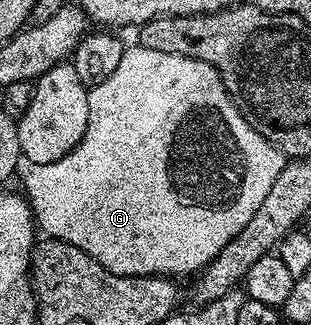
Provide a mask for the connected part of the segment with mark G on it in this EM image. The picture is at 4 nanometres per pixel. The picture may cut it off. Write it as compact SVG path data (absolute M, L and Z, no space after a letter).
M140 45L130 46L125 52L119 69L111 77L100 80L91 91L91 113L93 120L90 131L68 155L55 159L52 163L34 163L20 168L21 183L24 190L39 210L39 221L49 237L57 241L74 243L77 247L96 255L103 264L117 275L167 275L182 277L192 271L200 272L209 266L212 259L228 245L237 234L253 220L253 214L263 205L267 193L275 185L283 166L283 155L272 138L260 135L256 126L245 120L243 112L237 108L235 100L225 88L226 80L214 64L199 61L190 55L176 55Z

